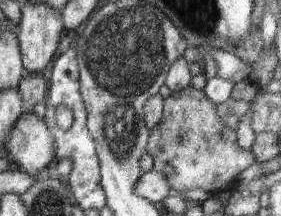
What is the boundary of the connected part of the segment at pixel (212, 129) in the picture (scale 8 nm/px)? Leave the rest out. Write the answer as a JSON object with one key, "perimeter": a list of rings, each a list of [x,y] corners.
{"perimeter":[[[188,86],[179,92],[172,92],[171,95],[163,99],[163,112],[160,121],[154,125],[151,131],[150,147],[148,153],[153,159],[153,168],[162,172],[171,187],[178,192],[190,191],[190,189],[204,189],[211,194],[222,193],[234,187],[236,175],[230,173],[240,173],[248,165],[254,163],[254,152],[238,147],[236,143],[236,133],[228,129],[222,119],[218,119],[212,103],[202,90]]]}

